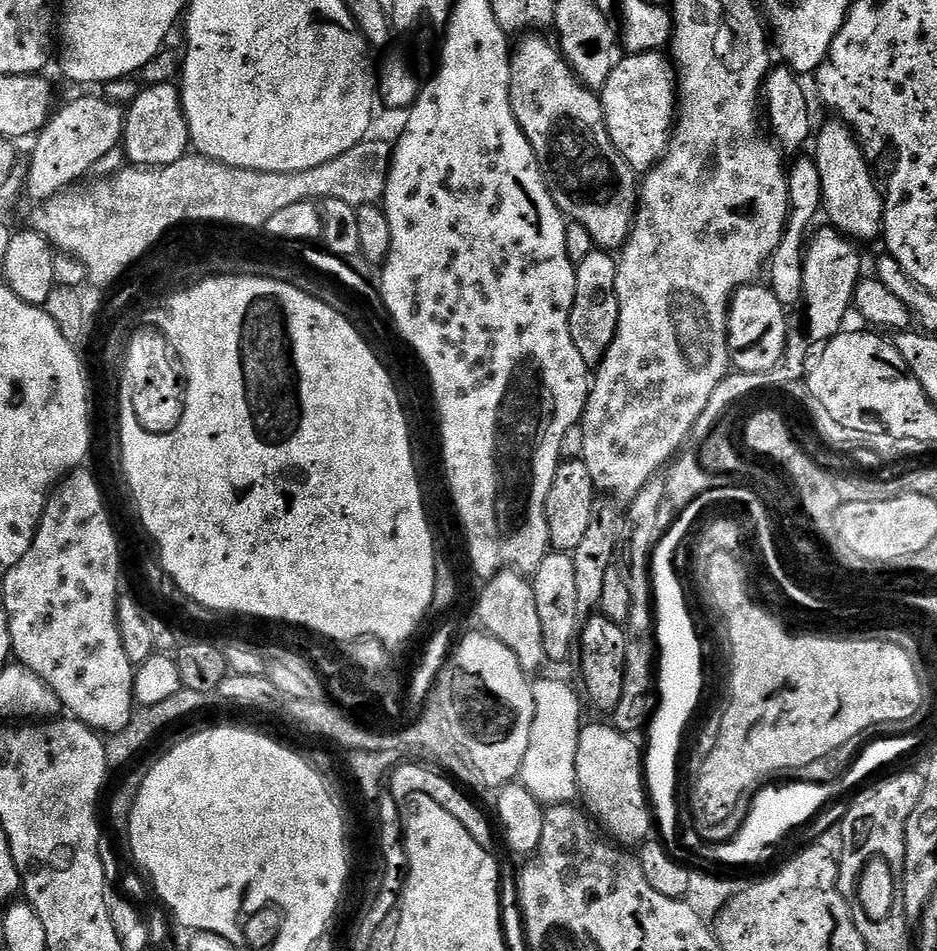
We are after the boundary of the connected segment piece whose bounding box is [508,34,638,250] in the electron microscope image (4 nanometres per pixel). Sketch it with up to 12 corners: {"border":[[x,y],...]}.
{"border":[[524,34],[512,113],[561,214],[597,249],[636,221],[638,173],[599,95]]}

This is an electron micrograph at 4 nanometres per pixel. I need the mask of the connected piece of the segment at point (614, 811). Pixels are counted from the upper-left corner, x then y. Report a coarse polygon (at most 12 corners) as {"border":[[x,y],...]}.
{"border":[[611,723],[580,730],[576,786],[613,841],[654,828],[642,748]]}

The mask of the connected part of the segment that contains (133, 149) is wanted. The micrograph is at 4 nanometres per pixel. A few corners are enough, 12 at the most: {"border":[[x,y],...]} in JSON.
{"border":[[175,83],[127,105],[122,152],[142,168],[189,155]]}

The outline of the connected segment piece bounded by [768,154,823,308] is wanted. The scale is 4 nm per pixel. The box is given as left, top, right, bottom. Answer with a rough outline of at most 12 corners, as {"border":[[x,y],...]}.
{"border":[[815,159],[788,168],[789,215],[768,263],[786,308],[802,299],[808,226],[821,211]]}

